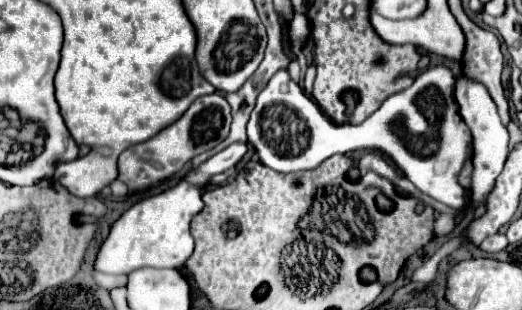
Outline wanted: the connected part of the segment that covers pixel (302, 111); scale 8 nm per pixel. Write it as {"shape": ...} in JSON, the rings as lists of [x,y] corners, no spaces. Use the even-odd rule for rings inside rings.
{"shape":[[[430,66],[414,84],[392,94],[362,124],[334,124],[318,106],[302,94],[300,86],[290,78],[288,70],[278,70],[260,92],[247,123],[247,142],[258,152],[262,164],[278,172],[312,170],[334,154],[356,150],[372,150],[386,154],[400,172],[426,196],[460,210],[466,206],[464,188],[458,184],[458,172],[468,158],[470,130],[458,114],[454,100],[456,76],[448,66]],[[422,142],[422,150],[420,148]]]}

